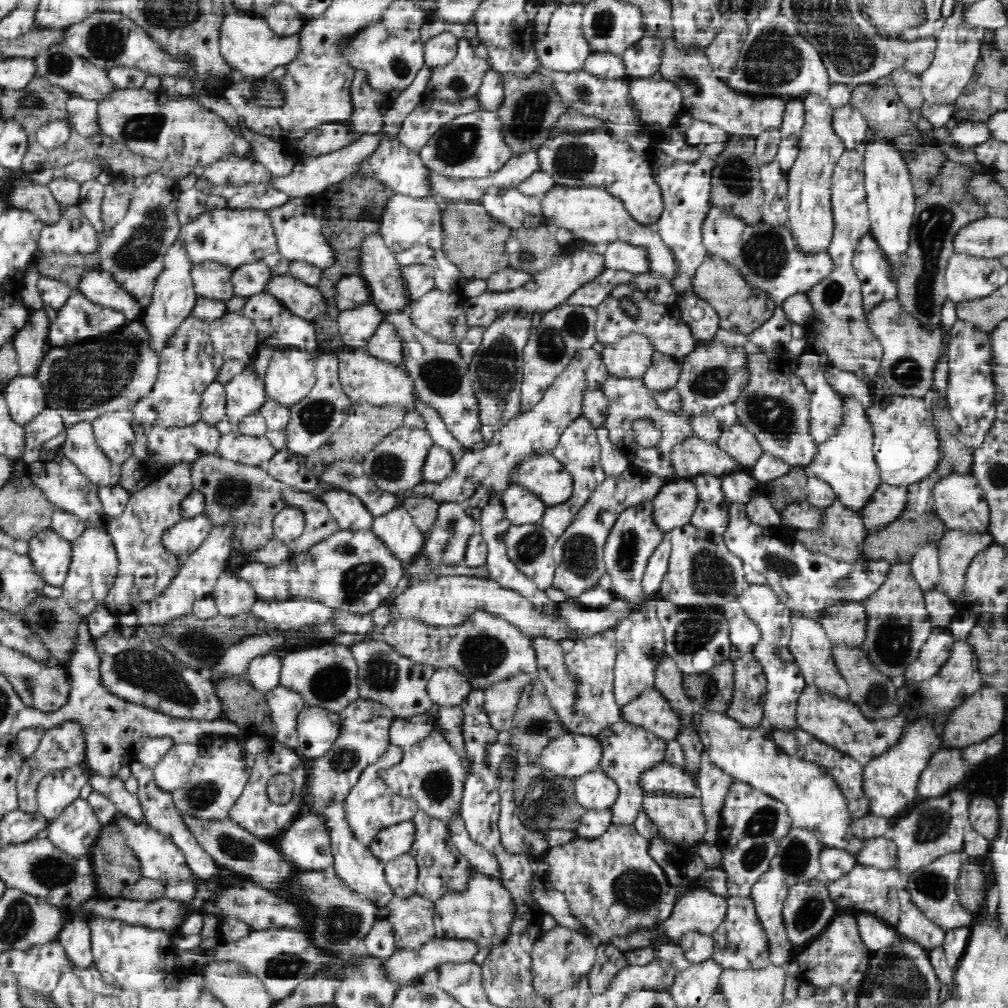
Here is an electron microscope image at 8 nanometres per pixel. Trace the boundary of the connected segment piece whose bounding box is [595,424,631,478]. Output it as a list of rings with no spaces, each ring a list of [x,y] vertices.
[[[605,424],[596,429],[598,443],[600,444],[600,464],[607,478],[620,478],[628,472],[630,461],[622,453],[622,450],[612,443],[609,430]]]

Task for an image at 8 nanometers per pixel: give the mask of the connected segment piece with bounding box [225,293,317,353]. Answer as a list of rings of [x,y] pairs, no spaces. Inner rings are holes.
[[[261,293],[246,300],[233,297],[225,304],[227,313],[238,312],[242,317],[252,322],[254,329],[256,329],[256,339],[258,339],[259,347],[270,348],[270,350],[274,350],[274,353],[288,350],[311,353],[315,351],[317,345],[316,328],[313,322],[288,313],[284,307],[280,306],[280,303],[276,303],[268,295]]]

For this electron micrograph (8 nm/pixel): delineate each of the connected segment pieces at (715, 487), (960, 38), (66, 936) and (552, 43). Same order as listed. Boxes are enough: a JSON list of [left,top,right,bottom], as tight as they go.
[[687,474,727,537],[920,3,982,106],[58,918,92,970],[536,4,592,71]]

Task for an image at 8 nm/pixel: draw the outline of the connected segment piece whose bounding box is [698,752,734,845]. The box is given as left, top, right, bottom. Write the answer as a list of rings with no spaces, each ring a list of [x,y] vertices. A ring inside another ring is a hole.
[[[702,754],[703,770],[701,778],[698,780],[701,806],[704,814],[704,824],[706,832],[704,832],[704,843],[715,845],[718,838],[719,824],[721,822],[720,812],[722,810],[722,802],[728,794],[730,784],[734,782],[731,777],[724,772],[716,769],[707,757]]]

